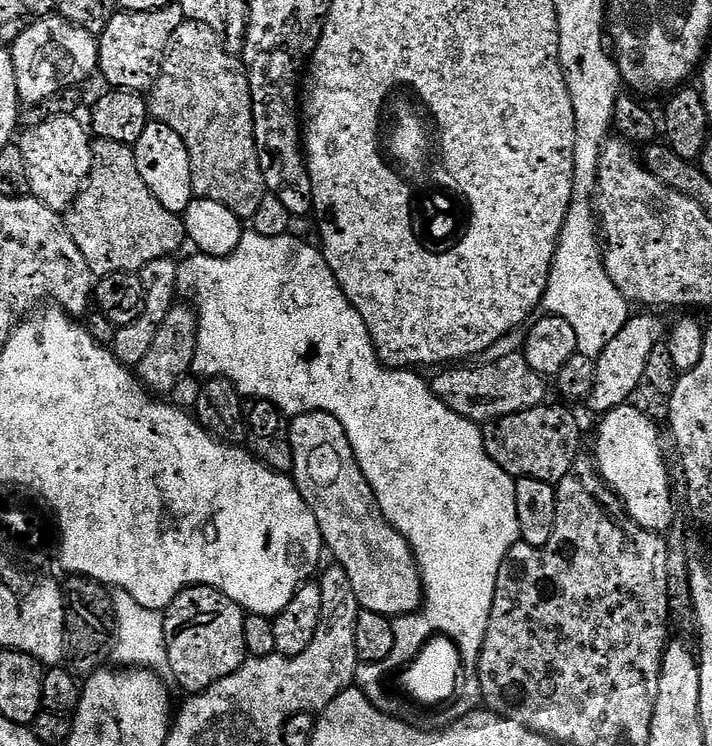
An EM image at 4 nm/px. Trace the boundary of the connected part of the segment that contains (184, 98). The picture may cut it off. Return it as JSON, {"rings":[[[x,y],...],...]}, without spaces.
{"rings":[[[185,19],[184,24],[174,30],[174,38],[170,38],[160,76],[152,85],[147,102],[151,119],[170,126],[170,130],[182,138],[190,154],[193,193],[201,200],[222,202],[222,206],[226,206],[226,210],[234,213],[241,222],[251,221],[252,216],[258,214],[258,206],[262,206],[266,189],[254,138],[252,85],[241,57],[229,53],[225,41],[210,26]]]}

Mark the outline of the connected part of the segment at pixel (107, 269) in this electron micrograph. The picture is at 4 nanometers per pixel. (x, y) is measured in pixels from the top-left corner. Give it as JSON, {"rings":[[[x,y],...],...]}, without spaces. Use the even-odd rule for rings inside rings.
{"rings":[[[99,138],[92,140],[92,169],[88,175],[88,179],[84,181],[84,187],[81,188],[75,200],[68,205],[66,209],[66,223],[70,230],[70,238],[74,238],[74,246],[78,246],[78,250],[82,250],[82,258],[86,258],[86,266],[90,266],[93,277],[108,276],[112,272],[134,272],[139,273],[141,268],[145,268],[150,263],[150,258],[163,260],[164,240],[170,240],[166,236],[178,236],[178,242],[186,242],[186,233],[184,230],[183,219],[177,213],[166,210],[166,206],[162,206],[162,202],[158,202],[158,198],[154,198],[154,194],[150,190],[150,186],[146,186],[146,182],[142,182],[142,174],[138,174],[138,162],[136,161],[135,151],[129,145],[122,142],[110,142]],[[146,242],[152,242],[152,248],[146,248]]]}

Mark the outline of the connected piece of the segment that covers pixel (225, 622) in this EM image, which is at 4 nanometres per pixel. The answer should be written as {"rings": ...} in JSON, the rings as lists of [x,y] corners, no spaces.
{"rings":[[[205,584],[186,588],[174,598],[172,605],[164,612],[164,645],[168,655],[168,672],[185,688],[185,693],[204,692],[242,667],[248,656],[246,638],[242,638],[245,615],[244,609],[226,598],[226,594],[208,588]]]}

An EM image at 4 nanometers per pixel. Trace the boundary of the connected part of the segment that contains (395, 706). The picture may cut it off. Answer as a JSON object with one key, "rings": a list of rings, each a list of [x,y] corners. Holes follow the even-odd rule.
{"rings":[[[426,636],[426,646],[418,650],[415,659],[380,672],[380,676],[384,676],[384,684],[388,684],[388,692],[380,692],[372,705],[382,714],[421,730],[434,730],[434,722],[442,720],[448,712],[452,712],[455,720],[460,720],[477,711],[481,703],[480,692],[452,692],[452,688],[448,688],[452,680],[460,680],[460,676],[464,676],[456,641],[453,636]],[[408,668],[412,668],[412,672],[408,672]]]}

